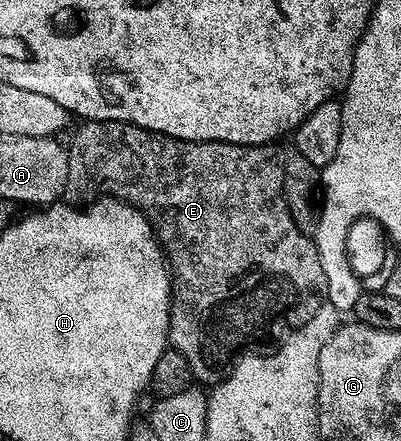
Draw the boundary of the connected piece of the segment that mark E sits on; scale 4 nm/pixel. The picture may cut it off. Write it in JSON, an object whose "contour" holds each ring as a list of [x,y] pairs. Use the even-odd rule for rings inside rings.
{"contour":[[[82,121],[79,129],[73,130],[74,138],[71,139],[66,154],[68,155],[68,183],[64,194],[65,200],[70,203],[89,203],[95,200],[96,195],[105,195],[107,197],[116,197],[119,201],[126,201],[128,204],[139,209],[143,216],[146,217],[148,223],[154,229],[154,236],[158,239],[158,244],[162,246],[162,252],[166,254],[166,263],[170,270],[170,332],[168,334],[169,344],[180,355],[184,355],[184,359],[188,359],[188,367],[190,368],[191,378],[199,386],[213,387],[218,385],[225,377],[229,377],[231,368],[236,359],[241,359],[247,355],[265,355],[275,348],[279,343],[285,341],[286,336],[294,333],[300,327],[304,327],[304,323],[308,323],[312,319],[312,315],[316,315],[316,311],[320,311],[320,307],[326,301],[326,280],[324,279],[324,267],[320,267],[320,255],[318,254],[318,246],[314,244],[314,238],[309,233],[302,233],[296,227],[296,223],[292,219],[292,215],[286,209],[286,188],[284,187],[284,179],[286,176],[282,173],[282,162],[279,154],[273,153],[273,148],[265,145],[237,145],[236,143],[220,143],[219,141],[181,141],[175,137],[165,137],[159,133],[153,133],[147,129],[142,129],[138,125],[133,125],[127,121]]]}

